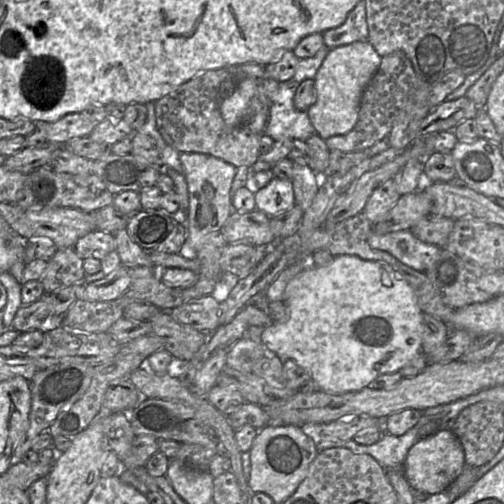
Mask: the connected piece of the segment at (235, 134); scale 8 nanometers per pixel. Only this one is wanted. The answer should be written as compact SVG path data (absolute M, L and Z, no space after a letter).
M244 64L244 65L240 65L237 67L225 67L222 69L206 71L206 72L198 74L194 78L190 79L189 81L185 82L184 84L182 84L175 90L171 91L167 95L165 95L162 98L160 98L159 100L157 100L155 102L156 126L157 126L157 129L160 133L160 135L164 139L164 141L169 146L171 146L172 148L174 148L175 150L177 150L180 153L202 153L202 154L212 155L216 158L219 158L227 163L232 164L236 168L240 167L240 166L251 167L253 164L255 164L255 162L258 160L258 158L260 156L259 143L260 143L261 135L263 135L263 134L252 133L249 129L241 127L241 126L228 125L222 118L222 115L220 112L220 105L225 98L227 98L229 95L232 94L232 92L235 90L235 88L240 80L245 79L245 78L251 78L251 79L255 80L257 82L257 84L263 88L263 92L269 100L269 110L270 110L270 99L275 96L275 93L277 93L277 85L279 82L277 82L273 79L270 79L266 76L266 73L264 70L265 66L266 65L259 65L259 64Z

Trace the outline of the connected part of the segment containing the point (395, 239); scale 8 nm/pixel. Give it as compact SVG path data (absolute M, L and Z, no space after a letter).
M401 230L387 234L371 231L368 244L373 249L386 251L403 264L425 272L438 259L442 248L422 242L410 230Z

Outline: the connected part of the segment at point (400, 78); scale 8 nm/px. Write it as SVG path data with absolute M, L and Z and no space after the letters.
M396 51L382 57L381 64L363 91L357 123L344 135L332 136L325 140L330 151L355 152L367 150L375 143L388 139L394 126L404 119L424 120L427 115L446 97L459 88L466 76L459 71L447 72L434 83L421 80L405 53Z

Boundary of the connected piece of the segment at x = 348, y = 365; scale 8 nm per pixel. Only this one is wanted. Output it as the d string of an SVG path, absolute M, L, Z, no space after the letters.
M340 255L334 257L333 261L327 266L308 266L287 284L282 301L288 308L288 320L284 323L272 323L266 327L261 337L262 344L268 353L277 355L283 361L288 359L295 361L310 375L314 386L324 392L343 394L360 391L369 387L378 376L400 371L422 353L423 312L418 306L416 295L403 276L384 261L369 261L354 255Z

